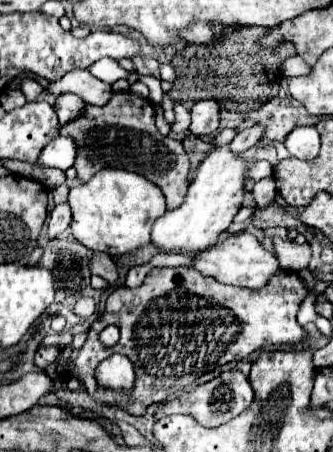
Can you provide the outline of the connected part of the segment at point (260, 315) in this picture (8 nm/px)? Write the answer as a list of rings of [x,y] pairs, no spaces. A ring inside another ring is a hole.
[[[152,268],[140,288],[130,290],[122,286],[110,294],[106,314],[92,324],[86,344],[80,348],[76,362],[68,362],[66,374],[72,376],[70,366],[76,366],[90,396],[108,404],[122,402],[122,408],[140,416],[146,412],[146,406],[154,402],[160,404],[170,396],[168,390],[174,390],[174,378],[176,388],[186,388],[202,374],[232,360],[248,358],[266,344],[302,342],[306,332],[296,322],[296,314],[306,294],[308,286],[298,272],[284,268],[282,274],[274,274],[262,290],[224,286],[214,282],[214,278],[198,274],[194,268]],[[110,324],[120,328],[120,340],[104,348],[98,334]],[[114,352],[124,354],[134,364],[136,384],[132,398],[122,398],[122,394],[110,388],[96,388],[94,372],[98,364]]]

